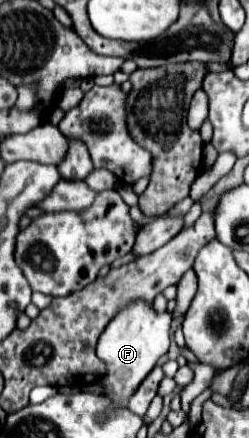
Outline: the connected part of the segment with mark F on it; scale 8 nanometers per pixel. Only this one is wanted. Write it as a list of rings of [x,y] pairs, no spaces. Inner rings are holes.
[[[134,300],[128,302],[124,308],[116,312],[116,316],[110,320],[110,324],[104,328],[96,354],[100,360],[106,362],[108,372],[102,376],[104,392],[108,398],[114,400],[118,406],[126,406],[126,400],[132,396],[132,392],[140,386],[140,382],[150,374],[154,364],[160,356],[164,356],[170,348],[170,314],[168,312],[156,312],[154,306],[146,300]]]

